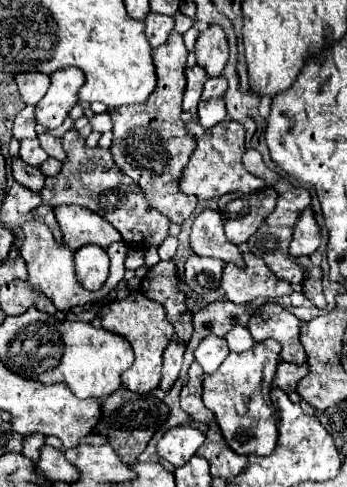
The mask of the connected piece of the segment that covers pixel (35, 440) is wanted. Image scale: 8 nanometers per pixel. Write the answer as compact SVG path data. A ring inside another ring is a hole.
M39 433L25 437L25 443L23 443L23 455L35 461L35 457L39 455L39 449L41 449L43 443L45 443L45 441L43 441L43 435L39 435Z

